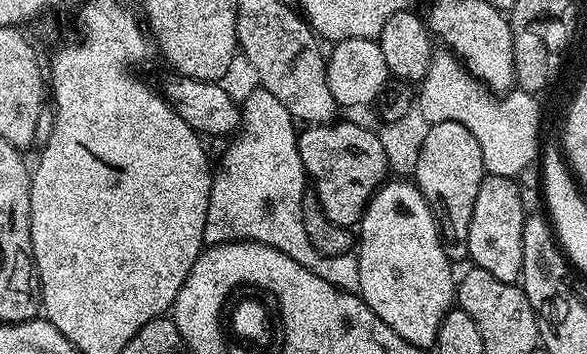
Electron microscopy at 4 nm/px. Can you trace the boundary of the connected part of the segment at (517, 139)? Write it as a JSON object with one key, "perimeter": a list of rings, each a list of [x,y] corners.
{"perimeter":[[[448,51],[434,52],[431,67],[427,69],[427,75],[419,83],[419,113],[421,109],[424,124],[431,126],[435,123],[463,123],[463,127],[467,127],[467,131],[475,135],[479,148],[483,150],[486,174],[495,177],[520,178],[520,173],[536,157],[538,160],[543,144],[541,145],[541,105],[537,100],[534,94],[519,88],[514,88],[501,96],[494,95],[477,78],[469,74],[461,60]]]}

